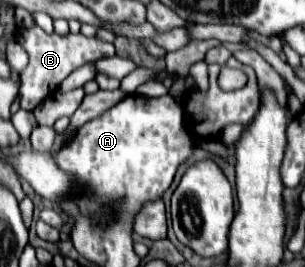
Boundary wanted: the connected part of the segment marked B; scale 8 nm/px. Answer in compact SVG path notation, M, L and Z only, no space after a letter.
M38 25L32 29L20 29L20 37L18 37L20 45L26 49L26 53L30 55L30 63L24 71L20 71L20 79L22 79L22 87L20 87L20 107L26 111L34 111L74 69L102 59L102 57L114 57L114 45L112 43L104 43L98 39L88 39L84 35L46 35Z

